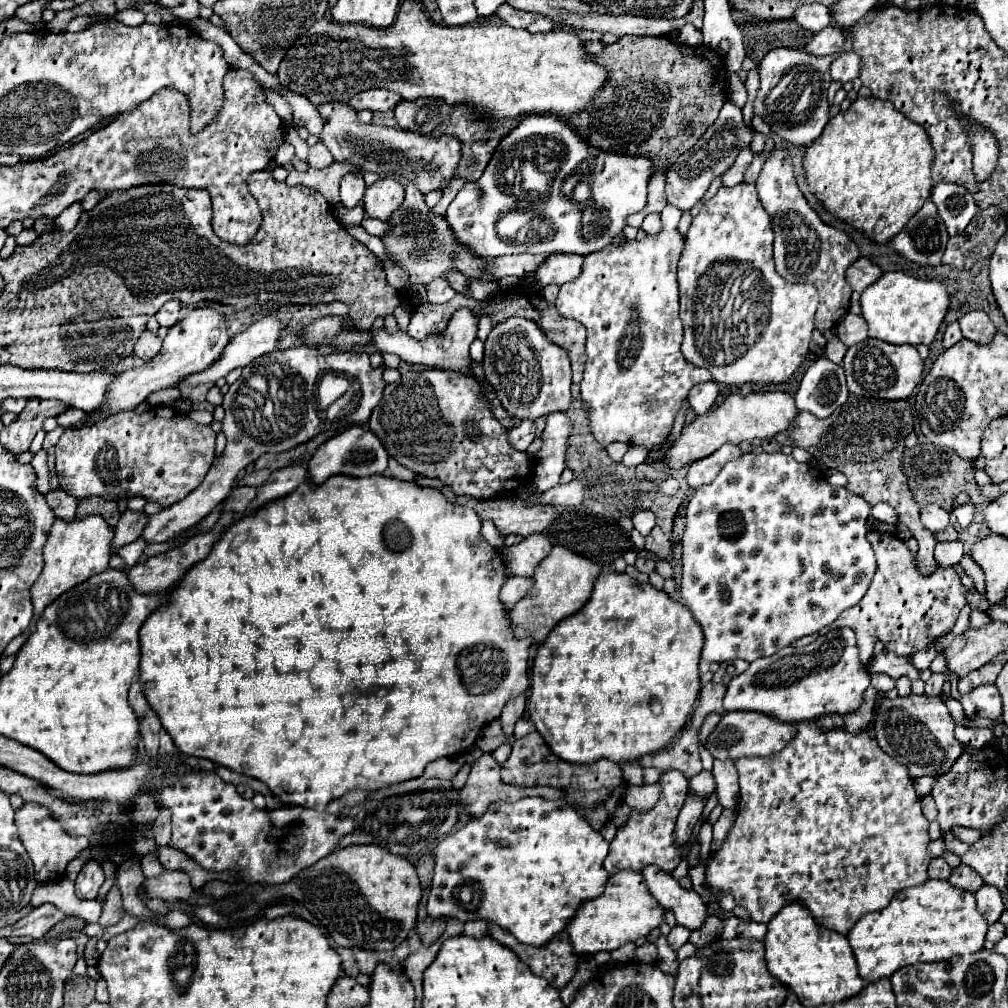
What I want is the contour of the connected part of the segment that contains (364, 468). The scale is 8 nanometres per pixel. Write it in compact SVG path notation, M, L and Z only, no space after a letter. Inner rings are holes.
M350 427L334 437L330 437L326 443L322 443L312 459L308 461L308 479L310 483L324 483L332 475L348 475L348 477L366 477L366 475L382 475L388 467L388 453L380 439L364 429L364 427Z

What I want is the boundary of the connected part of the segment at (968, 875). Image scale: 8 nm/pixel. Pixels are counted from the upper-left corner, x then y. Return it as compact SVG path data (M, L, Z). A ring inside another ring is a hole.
M960 865L956 869L952 869L952 875L948 879L954 887L960 887L960 889L966 889L966 891L972 891L976 893L976 889L980 889L980 885L984 883L982 877L968 865Z

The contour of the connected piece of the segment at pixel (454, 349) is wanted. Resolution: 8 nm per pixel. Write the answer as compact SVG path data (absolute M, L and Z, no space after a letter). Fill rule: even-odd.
M458 309L458 311L454 313L450 325L448 325L446 335L440 335L440 337L428 337L428 339L424 339L424 341L414 341L412 337L408 337L408 333L398 331L398 333L390 335L390 333L386 333L384 329L380 329L378 333L372 333L372 331L370 331L370 335L372 335L372 345L376 345L376 347L378 347L380 351L384 351L384 353L394 353L394 355L398 355L402 361L406 361L406 363L410 363L410 365L418 363L418 365L424 365L424 367L430 367L430 369L446 369L446 371L456 371L456 373L474 377L476 383L478 383L478 387L480 387L480 397L490 403L490 409L492 409L492 413L496 415L496 419L500 419L500 423L502 423L506 429L512 429L514 425L512 425L512 421L510 421L510 415L508 415L506 409L500 405L498 397L494 395L492 385L486 381L484 369L470 359L470 343L476 339L476 329L478 329L478 323L476 323L476 317L472 315L472 311L470 311L470 309Z

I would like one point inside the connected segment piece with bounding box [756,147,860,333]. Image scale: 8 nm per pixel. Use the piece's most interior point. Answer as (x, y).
(805, 249)

